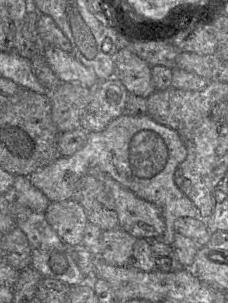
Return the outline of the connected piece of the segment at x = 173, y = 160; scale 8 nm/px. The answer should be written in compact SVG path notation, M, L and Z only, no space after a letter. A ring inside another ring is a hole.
M127 113L112 120L100 132L90 132L86 144L71 156L59 156L51 164L38 169L30 174L31 183L41 190L50 202L61 202L73 199L76 184L79 179L88 173L91 168L110 176L122 186L134 192L138 197L157 205L165 221L165 232L162 239L168 245L174 241L175 221L180 217L198 217L199 210L195 204L180 190L174 180L174 173L178 166L185 160L187 148L180 135L174 129L161 125L148 114L131 116Z

